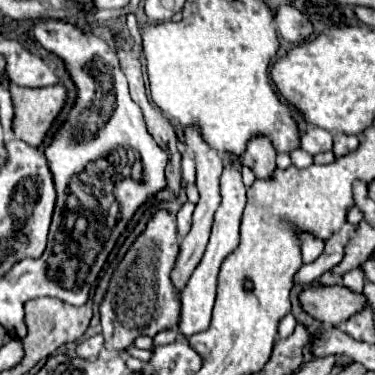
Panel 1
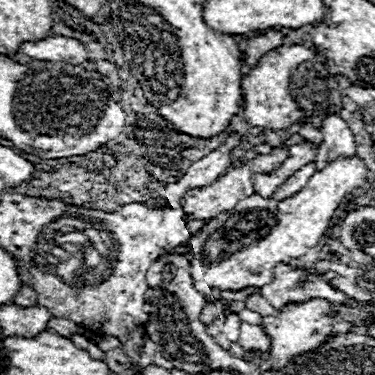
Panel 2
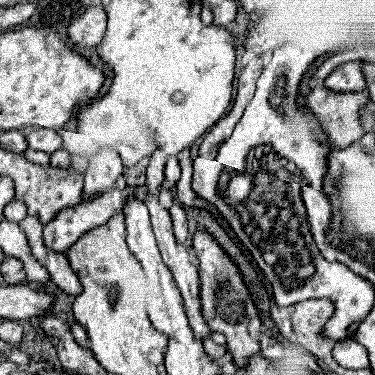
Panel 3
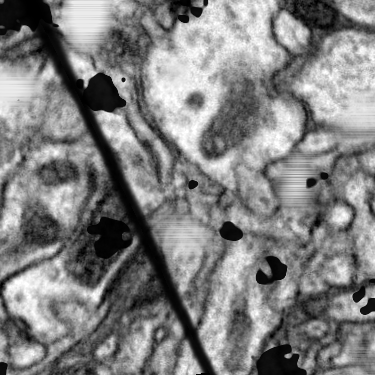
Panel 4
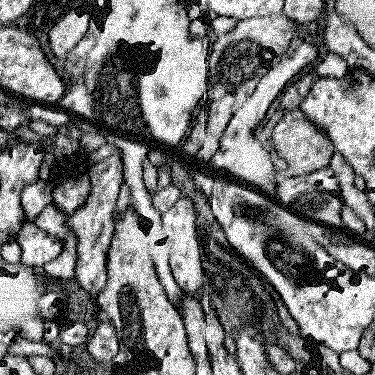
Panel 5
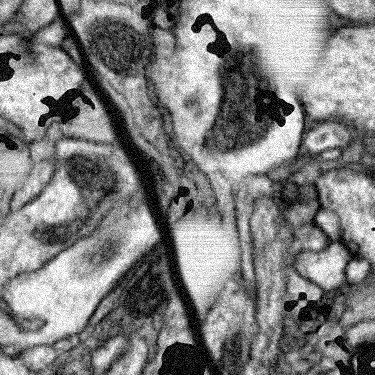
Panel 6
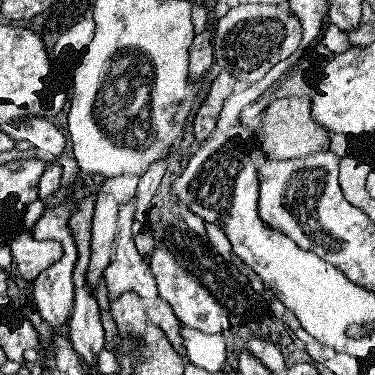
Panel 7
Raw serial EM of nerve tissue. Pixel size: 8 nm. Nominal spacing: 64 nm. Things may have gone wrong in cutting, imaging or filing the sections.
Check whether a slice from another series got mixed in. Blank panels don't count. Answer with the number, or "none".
2

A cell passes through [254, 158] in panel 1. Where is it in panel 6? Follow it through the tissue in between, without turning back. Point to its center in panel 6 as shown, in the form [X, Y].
[273, 237]

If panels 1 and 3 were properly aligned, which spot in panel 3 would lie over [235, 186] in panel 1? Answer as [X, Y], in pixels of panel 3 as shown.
[128, 184]

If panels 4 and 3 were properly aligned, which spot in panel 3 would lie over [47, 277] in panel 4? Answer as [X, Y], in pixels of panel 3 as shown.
[330, 281]

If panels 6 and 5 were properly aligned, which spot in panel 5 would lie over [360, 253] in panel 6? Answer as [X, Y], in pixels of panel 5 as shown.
[8, 234]

